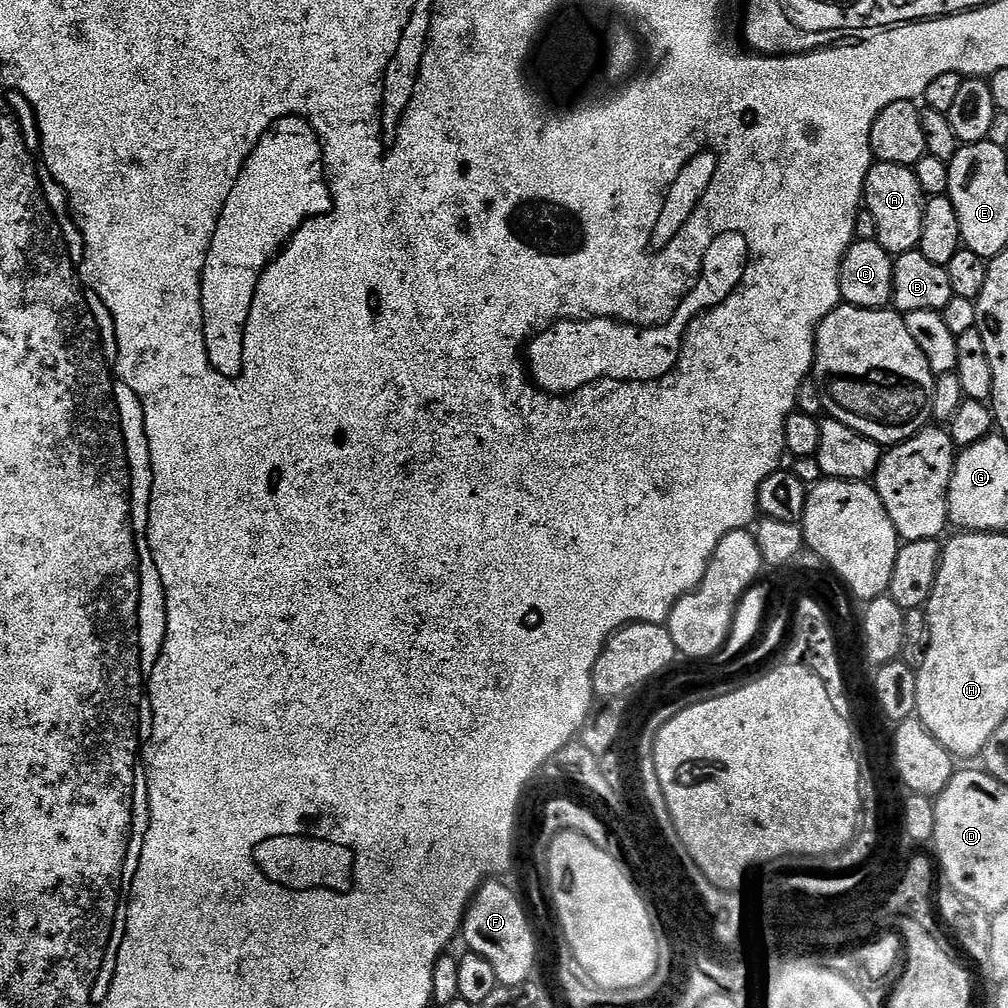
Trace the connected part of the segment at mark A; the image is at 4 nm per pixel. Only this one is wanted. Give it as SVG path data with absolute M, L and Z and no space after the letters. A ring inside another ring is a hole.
M876 162L866 174L862 204L866 212L868 208L876 223L874 238L893 258L901 256L903 252L917 251L925 203L926 197L918 186L918 178L912 168Z

